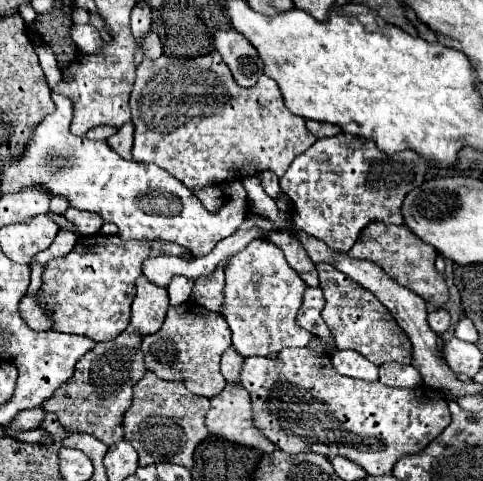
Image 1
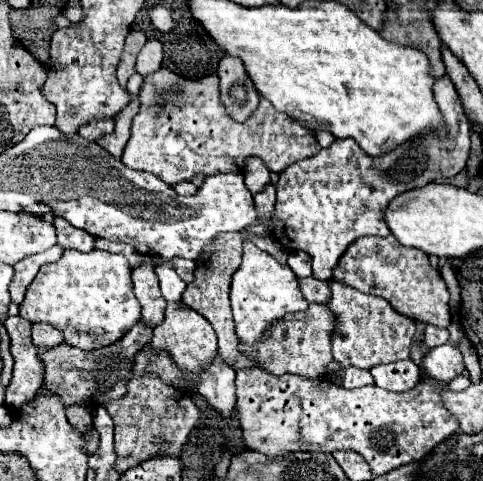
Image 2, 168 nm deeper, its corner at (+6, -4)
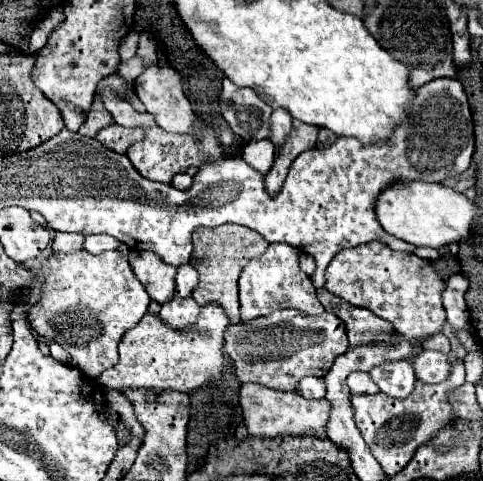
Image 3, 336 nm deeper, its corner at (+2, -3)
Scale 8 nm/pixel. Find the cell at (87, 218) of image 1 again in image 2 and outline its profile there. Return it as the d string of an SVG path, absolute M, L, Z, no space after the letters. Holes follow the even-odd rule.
M56 218L54 228L56 228L60 248L72 248L78 252L90 252L94 248L94 238L88 232L70 226L66 220Z

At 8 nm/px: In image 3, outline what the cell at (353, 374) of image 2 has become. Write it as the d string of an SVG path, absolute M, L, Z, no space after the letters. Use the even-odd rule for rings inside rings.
M352 373L348 375L348 387L352 395L366 395L366 393L378 393L378 385L370 379L368 373Z

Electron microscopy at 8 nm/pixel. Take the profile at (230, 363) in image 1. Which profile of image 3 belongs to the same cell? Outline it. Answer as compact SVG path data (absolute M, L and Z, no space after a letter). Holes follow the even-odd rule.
M220 225L214 229L196 229L192 235L194 241L194 255L190 259L190 265L196 267L200 273L200 281L196 289L192 291L192 299L198 305L204 303L218 303L224 313L230 317L230 325L240 323L240 309L238 309L238 277L244 269L244 265L256 257L262 255L268 249L268 241L264 237L244 225Z

